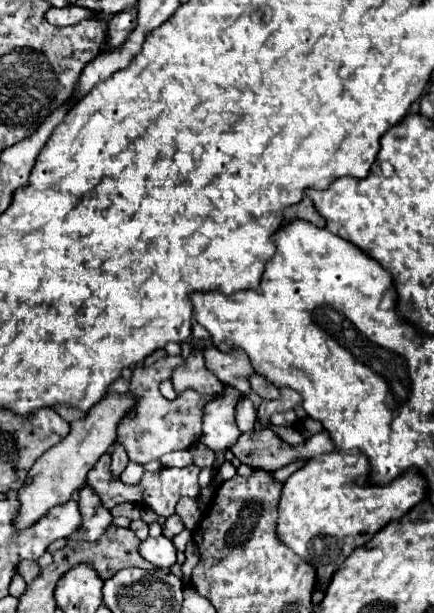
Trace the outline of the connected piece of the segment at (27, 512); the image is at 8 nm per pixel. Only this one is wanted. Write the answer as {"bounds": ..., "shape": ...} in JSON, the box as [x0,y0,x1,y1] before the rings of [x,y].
{"bounds":[16,392,134,528],"shape":[[[130,392],[126,394],[108,394],[102,402],[98,402],[94,408],[88,410],[88,414],[82,420],[76,420],[70,424],[70,434],[66,440],[50,448],[44,456],[36,460],[32,470],[28,472],[26,484],[18,490],[20,500],[20,512],[18,512],[18,524],[16,528],[28,528],[34,522],[38,522],[52,506],[64,504],[70,500],[74,490],[80,490],[86,484],[88,470],[96,464],[96,460],[106,454],[114,442],[116,442],[116,428],[118,420],[122,420],[122,412],[130,408],[134,400],[130,400]]]}

